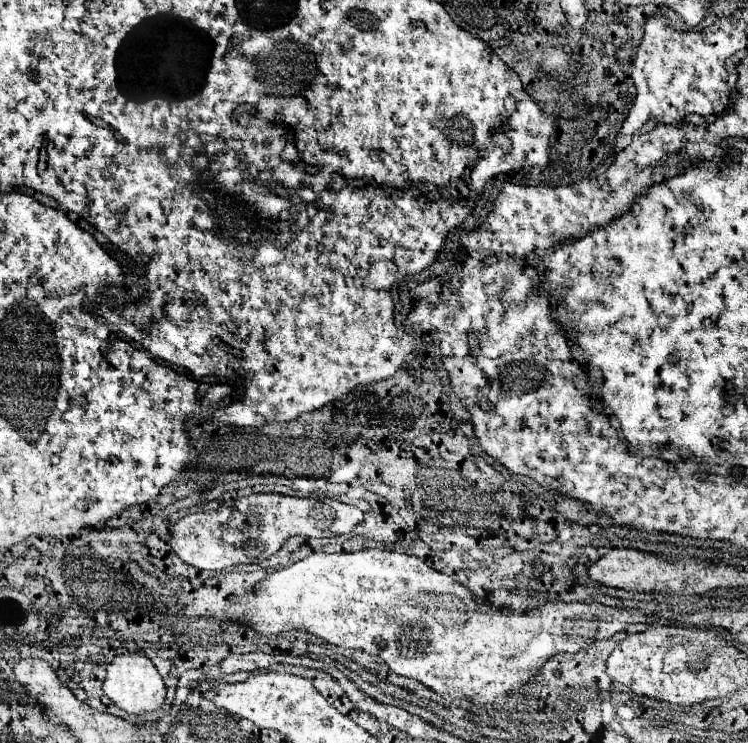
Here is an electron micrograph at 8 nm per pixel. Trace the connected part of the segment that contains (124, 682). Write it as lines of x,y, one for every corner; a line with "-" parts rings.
124,651
112,659
112,663
106,669
104,679
104,695
118,705
120,709
132,713
132,715
144,715
156,711
166,697
166,687
162,681
162,675
154,667
154,663
140,651

